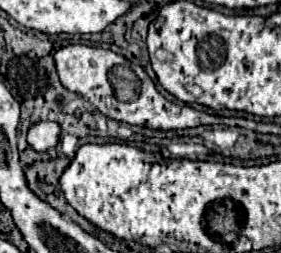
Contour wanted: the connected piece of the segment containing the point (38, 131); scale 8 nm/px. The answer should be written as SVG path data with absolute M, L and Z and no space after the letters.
M38 122L28 130L28 142L38 152L48 152L56 148L60 140L60 126L56 122Z

